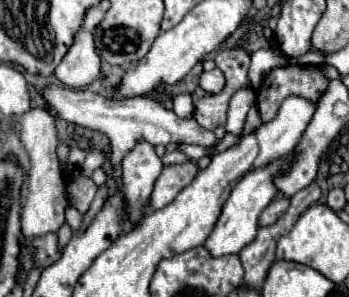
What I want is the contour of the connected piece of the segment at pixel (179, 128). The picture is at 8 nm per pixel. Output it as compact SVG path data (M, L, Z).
M59 86L45 88L45 102L55 110L55 114L69 124L83 126L89 130L105 132L111 140L111 162L121 164L123 156L139 142L147 140L153 146L157 144L199 144L199 146L213 146L215 134L201 128L193 118L179 118L173 110L167 110L161 102L153 102L149 96L143 98L125 98L125 100L111 100L101 94L93 94L87 90L67 90Z

